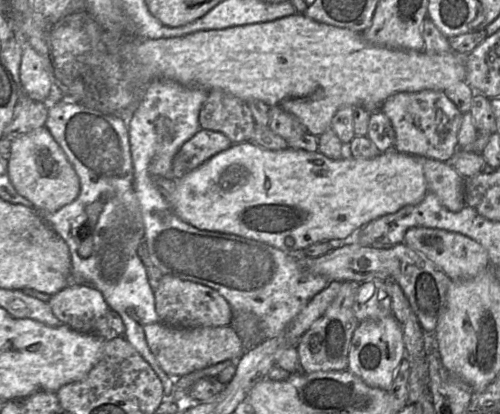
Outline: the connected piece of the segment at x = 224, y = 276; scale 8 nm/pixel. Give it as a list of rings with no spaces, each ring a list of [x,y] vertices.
[[[157,79],[154,80],[146,89],[143,99],[136,106],[131,118],[127,122],[127,125],[120,116],[107,114],[84,104],[64,101],[49,106],[48,117],[45,124],[45,127],[49,130],[55,141],[62,148],[67,159],[73,166],[80,181],[80,193],[71,203],[50,214],[42,214],[42,218],[44,222],[51,227],[55,233],[57,233],[67,244],[71,257],[71,272],[73,274],[73,278],[75,280],[81,280],[84,284],[91,285],[100,291],[110,309],[119,314],[125,326],[123,337],[151,366],[161,381],[163,391],[166,396],[171,394],[175,378],[166,374],[159,366],[147,345],[144,334],[144,327],[148,324],[160,321],[160,318],[155,311],[154,291],[149,284],[146,268],[138,254],[138,249],[142,241],[144,241],[147,246],[147,250],[153,265],[158,268],[163,275],[170,275],[183,280],[200,283],[214,289],[228,302],[232,310],[232,320],[234,315],[237,313],[248,313],[252,315],[257,322],[259,341],[265,338],[276,337],[283,333],[286,325],[299,313],[299,311],[309,302],[309,300],[318,292],[323,290],[329,282],[329,280],[324,276],[313,274],[301,267],[301,259],[306,257],[301,252],[288,253],[253,239],[233,234],[200,230],[179,218],[174,212],[171,204],[163,198],[156,186],[155,180],[159,177],[167,178],[170,176],[170,165],[173,157],[186,141],[191,139],[199,130],[202,129],[199,124],[199,113],[208,95],[209,91],[200,87],[187,86],[171,80]]]

